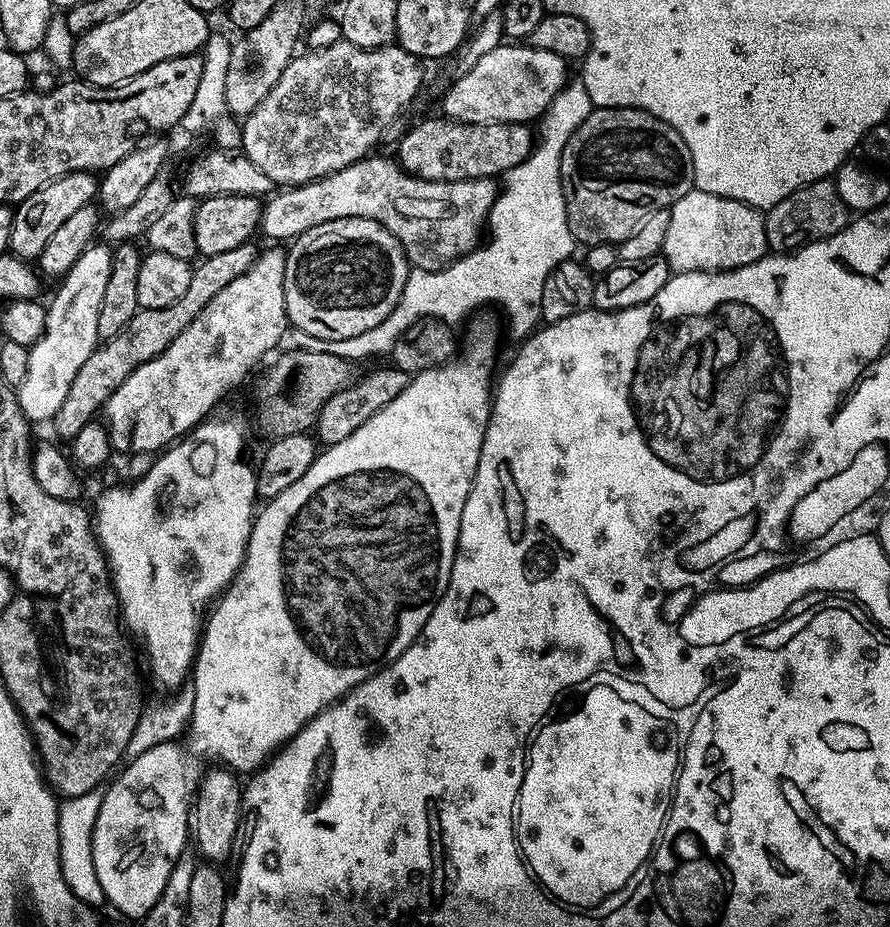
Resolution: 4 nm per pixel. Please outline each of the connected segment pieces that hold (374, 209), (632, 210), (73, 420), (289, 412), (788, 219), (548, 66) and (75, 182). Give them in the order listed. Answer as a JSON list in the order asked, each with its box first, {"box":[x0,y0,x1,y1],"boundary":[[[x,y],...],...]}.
[{"box":[259,154,490,272],"boundary":[[[372,154],[365,159],[355,160],[350,166],[331,172],[320,180],[311,180],[308,184],[288,186],[277,191],[267,201],[269,204],[263,205],[259,231],[265,232],[272,239],[269,241],[291,242],[306,230],[314,226],[322,226],[322,222],[334,222],[338,218],[370,218],[381,224],[400,243],[404,257],[408,259],[412,268],[421,268],[427,272],[437,272],[439,268],[453,264],[459,256],[465,256],[481,243],[482,229],[488,219],[490,207],[487,179],[419,180],[416,176],[408,175],[395,159],[383,160],[376,155]]]},{"box":[561,107,694,246],"boundary":[[[593,107],[591,114],[573,134],[561,156],[561,182],[564,191],[564,205],[568,215],[568,228],[572,232],[573,241],[577,245],[599,246],[602,244],[619,245],[620,241],[628,239],[647,216],[655,212],[662,212],[671,209],[678,198],[682,198],[686,193],[694,188],[694,166],[690,158],[690,150],[686,142],[682,142],[680,135],[674,131],[666,122],[662,122],[657,116],[652,116],[648,112],[642,112],[638,108],[597,108]]]},{"box":[54,298,194,442],"boundary":[[[178,298],[178,302],[165,308],[140,308],[118,335],[97,346],[90,358],[86,358],[82,370],[78,370],[78,378],[74,378],[70,394],[66,394],[66,402],[62,402],[62,410],[58,410],[56,415],[54,427],[64,442],[71,441],[84,426],[92,422],[112,391],[122,386],[122,382],[126,382],[126,378],[134,374],[138,366],[162,354],[162,350],[166,350],[166,346],[170,346],[170,342],[174,342],[174,338],[178,338],[186,326],[190,326],[190,322],[194,322],[192,312],[190,308],[184,308],[182,298]]]},{"box":[256,350,358,438],"boundary":[[[291,350],[280,356],[268,368],[264,376],[264,392],[256,396],[256,408],[260,413],[256,420],[264,427],[268,438],[307,433],[315,425],[318,414],[334,394],[351,388],[358,379],[357,365],[325,352]]]},{"box":[764,179,850,254],"boundary":[[[831,179],[815,180],[790,194],[782,202],[767,209],[764,217],[769,249],[776,254],[787,254],[804,247],[814,240],[825,240],[835,232],[841,232],[850,219],[850,210],[842,202],[835,183]]]},{"box":[443,42,569,124],"boundary":[[[504,42],[479,59],[469,73],[451,81],[444,96],[443,115],[458,124],[528,124],[539,121],[560,91],[565,88],[569,65],[558,54],[525,46],[520,42]]]},{"box":[8,172,98,261],"boundary":[[[71,172],[65,176],[59,176],[46,186],[42,186],[34,194],[27,196],[15,205],[12,214],[12,229],[10,230],[10,242],[8,243],[11,255],[20,260],[35,261],[42,254],[46,242],[58,231],[58,226],[71,218],[77,210],[89,207],[97,199],[98,180],[91,172]]]}]

